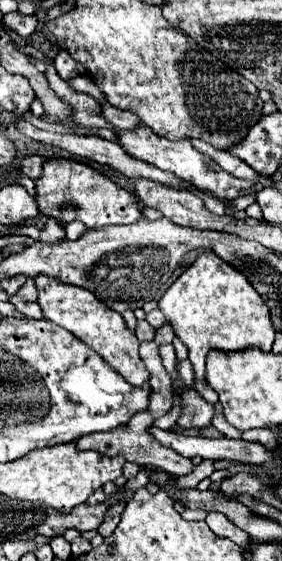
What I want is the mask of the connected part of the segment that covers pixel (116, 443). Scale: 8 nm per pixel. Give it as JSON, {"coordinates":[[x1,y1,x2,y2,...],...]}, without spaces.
{"coordinates":[[144,411,144,413,136,413,136,417,132,417,132,421,128,421,128,425,120,425,120,429,116,431,108,431,108,433,94,433,94,435,88,435,88,437,80,437,80,441,76,441,76,445,80,449,94,449,94,451,100,451,104,455,122,455,126,457,126,461,130,463,136,463,140,467,146,467,146,465,152,465,152,467,160,467,164,469,166,473,172,473,176,477,182,477,182,475,188,475,194,471,194,463,182,455,178,455,174,449,168,449,164,445,160,445,150,433,148,433,148,427,152,427,152,413,150,411]]}

